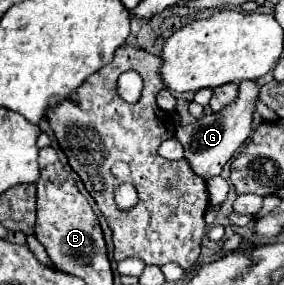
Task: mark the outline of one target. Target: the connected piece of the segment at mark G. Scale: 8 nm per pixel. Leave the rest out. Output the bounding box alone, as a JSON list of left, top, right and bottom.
[176,81,260,179]

